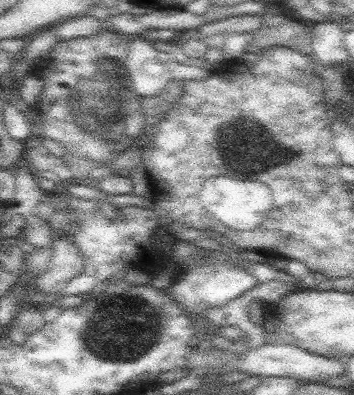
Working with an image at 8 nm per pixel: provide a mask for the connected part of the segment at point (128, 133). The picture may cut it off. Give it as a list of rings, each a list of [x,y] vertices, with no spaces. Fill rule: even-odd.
[[[106,26],[89,37],[71,38],[56,43],[49,53],[41,57],[37,67],[29,67],[25,75],[38,76],[44,81],[43,91],[35,103],[45,126],[43,135],[61,143],[65,147],[65,153],[99,163],[112,162],[143,131],[145,116],[140,95],[134,88],[126,65],[130,42],[128,35]]]

